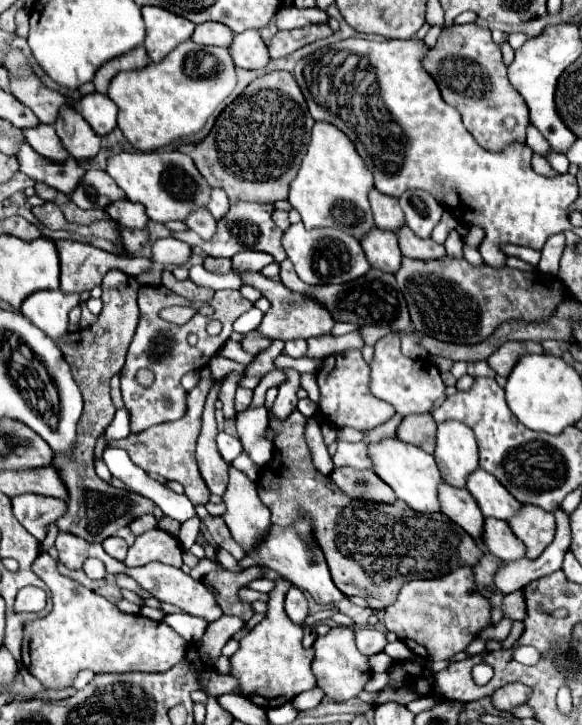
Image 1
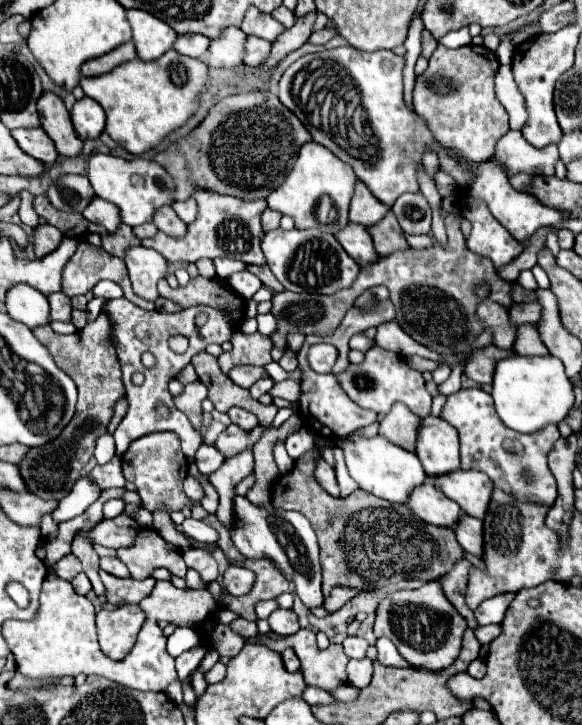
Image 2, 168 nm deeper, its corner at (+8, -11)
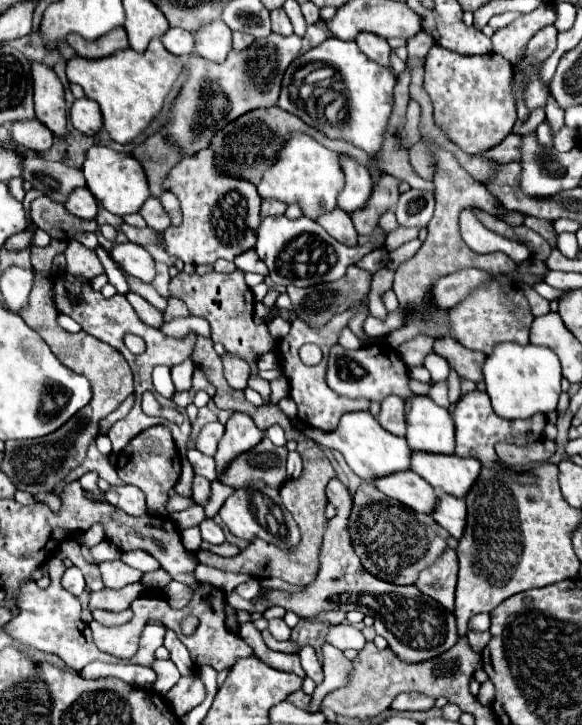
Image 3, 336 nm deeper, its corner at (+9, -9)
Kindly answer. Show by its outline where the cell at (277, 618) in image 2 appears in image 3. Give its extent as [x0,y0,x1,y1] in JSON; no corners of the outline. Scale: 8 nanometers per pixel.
[268,618,290,640]

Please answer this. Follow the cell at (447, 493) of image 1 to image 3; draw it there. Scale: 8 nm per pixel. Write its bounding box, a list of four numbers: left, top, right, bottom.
[372,470,438,514]

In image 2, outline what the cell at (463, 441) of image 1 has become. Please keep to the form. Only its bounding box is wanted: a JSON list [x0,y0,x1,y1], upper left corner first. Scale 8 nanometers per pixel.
[415,416,461,478]

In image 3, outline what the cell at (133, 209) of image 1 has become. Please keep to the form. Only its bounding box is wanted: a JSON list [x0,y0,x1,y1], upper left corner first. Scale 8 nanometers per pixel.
[64,188,98,220]

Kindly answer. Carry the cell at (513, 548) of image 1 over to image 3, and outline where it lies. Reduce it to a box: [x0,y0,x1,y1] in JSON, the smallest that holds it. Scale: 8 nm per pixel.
[430,494,466,538]

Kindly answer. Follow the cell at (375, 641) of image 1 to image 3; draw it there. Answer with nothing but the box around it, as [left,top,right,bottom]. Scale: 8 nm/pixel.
[326,624,366,650]

